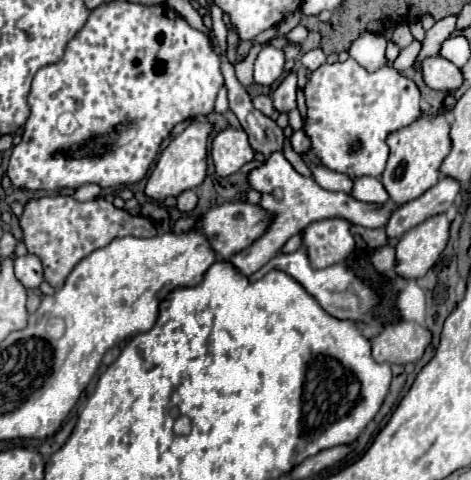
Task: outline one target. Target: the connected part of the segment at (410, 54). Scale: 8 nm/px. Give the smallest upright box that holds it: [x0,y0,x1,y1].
[392,41,420,73]

